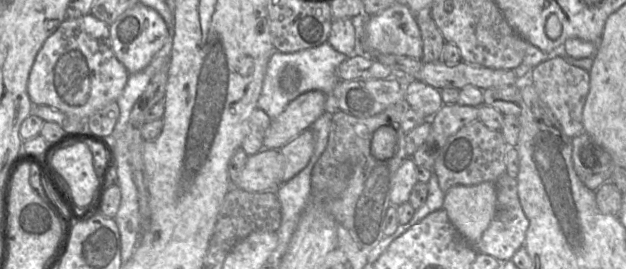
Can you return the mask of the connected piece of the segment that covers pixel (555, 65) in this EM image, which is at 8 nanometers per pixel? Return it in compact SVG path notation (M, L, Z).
M553 56L534 67L528 78L541 101L555 115L568 137L573 138L584 131L582 112L590 87L589 72L569 64L562 56Z

